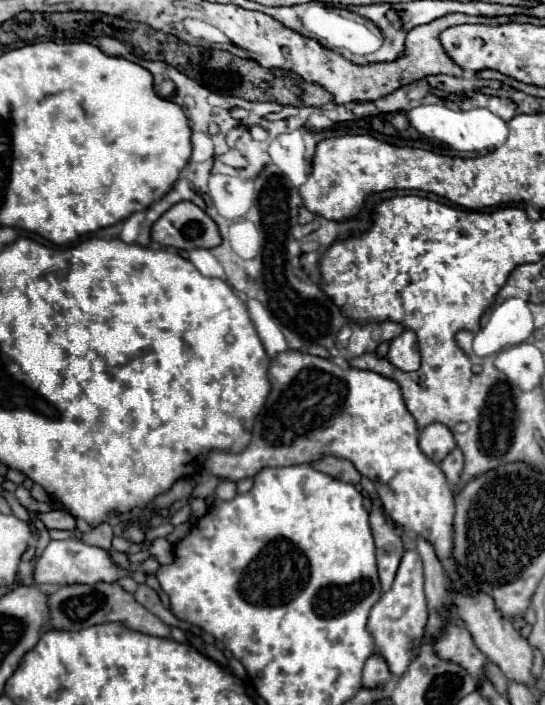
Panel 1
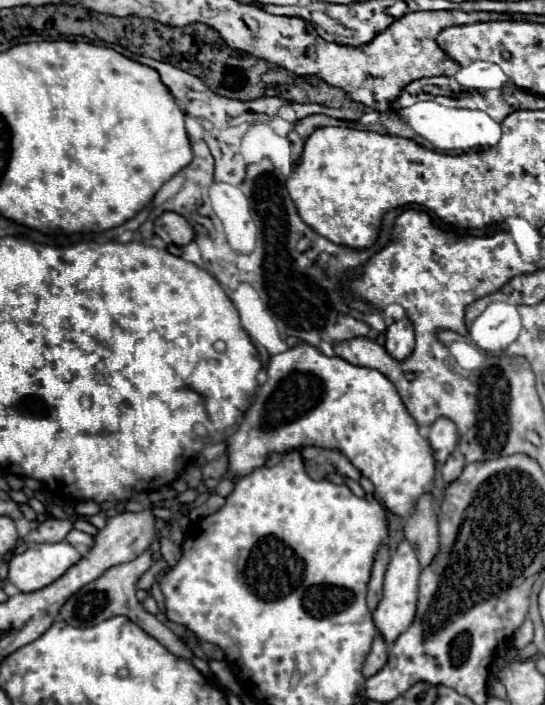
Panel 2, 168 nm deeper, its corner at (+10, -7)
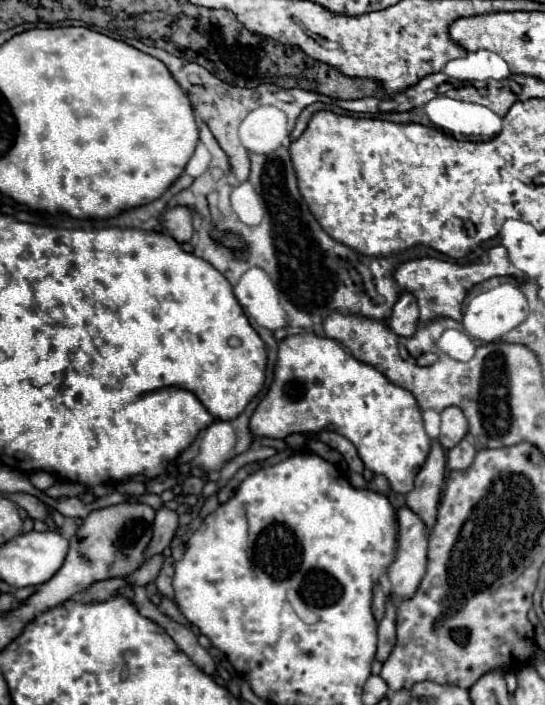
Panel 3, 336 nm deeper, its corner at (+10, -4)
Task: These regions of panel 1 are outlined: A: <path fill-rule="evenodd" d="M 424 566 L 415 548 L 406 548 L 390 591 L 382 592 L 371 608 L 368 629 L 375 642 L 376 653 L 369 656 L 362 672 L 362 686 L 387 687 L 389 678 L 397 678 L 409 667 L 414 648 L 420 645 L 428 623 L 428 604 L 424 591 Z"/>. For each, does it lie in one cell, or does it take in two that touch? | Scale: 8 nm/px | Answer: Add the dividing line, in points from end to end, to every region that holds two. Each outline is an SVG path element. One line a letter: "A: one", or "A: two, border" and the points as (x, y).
A: two, border (377, 652), (384, 658), (393, 676)

